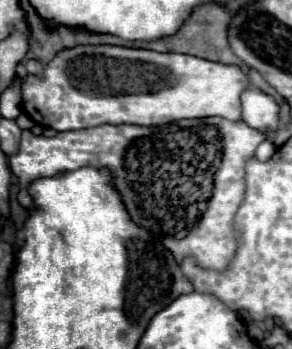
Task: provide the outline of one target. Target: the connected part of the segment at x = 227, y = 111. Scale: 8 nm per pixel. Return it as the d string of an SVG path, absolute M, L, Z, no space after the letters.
M78 45L62 49L44 73L20 81L22 107L30 119L56 131L96 125L164 125L192 117L224 117L238 121L240 93L250 87L236 65L222 65L194 55L158 53L118 45Z

